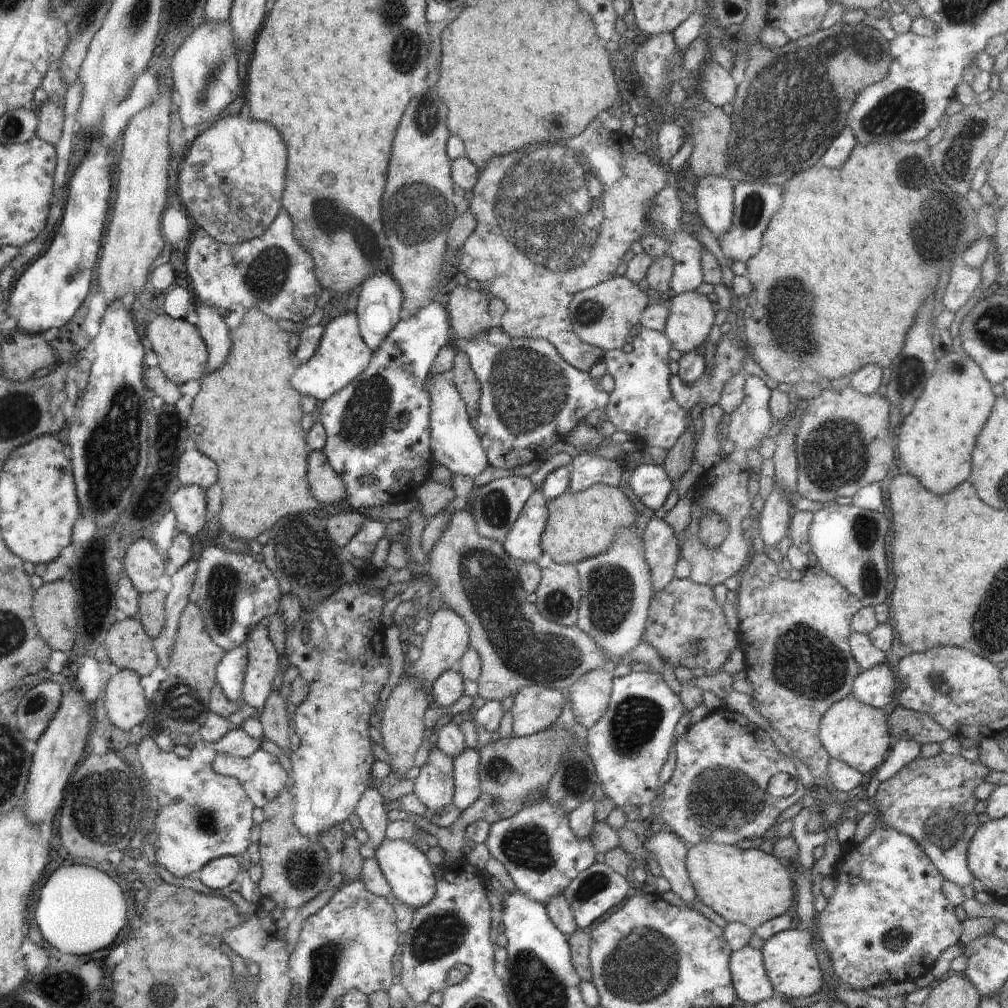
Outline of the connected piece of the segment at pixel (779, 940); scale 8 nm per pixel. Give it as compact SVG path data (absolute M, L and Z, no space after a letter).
M792 928L769 938L761 948L763 965L776 995L803 998L816 994L826 984L823 970L813 949L811 934L802 928Z

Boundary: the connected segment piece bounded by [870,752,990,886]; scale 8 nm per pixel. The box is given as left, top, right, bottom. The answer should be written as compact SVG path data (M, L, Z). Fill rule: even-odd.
M941 752L929 758L918 756L905 764L905 767L891 779L879 783L876 794L871 797L870 802L875 809L878 824L884 824L890 829L896 829L896 832L913 838L946 881L966 886L975 879L967 865L967 850L974 833L981 826L978 814L974 810L974 805L978 801L974 797L974 790L988 774L990 771L982 762L968 761L961 755L952 756Z

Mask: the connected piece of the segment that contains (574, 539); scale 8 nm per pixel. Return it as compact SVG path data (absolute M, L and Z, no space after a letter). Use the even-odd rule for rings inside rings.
M602 483L573 493L566 491L547 502L549 520L541 536L541 549L554 563L575 563L606 552L613 536L635 524L636 511L618 487Z

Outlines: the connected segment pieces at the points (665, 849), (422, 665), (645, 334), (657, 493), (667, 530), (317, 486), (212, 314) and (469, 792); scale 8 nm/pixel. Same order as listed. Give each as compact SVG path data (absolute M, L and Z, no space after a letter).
M668 828L642 840L644 848L651 851L658 862L662 876L671 884L671 891L681 896L687 906L692 908L692 901L697 895L686 866L689 846Z
M443 606L432 613L429 621L429 629L424 634L421 657L413 664L409 664L407 671L424 684L429 686L443 673L450 669L458 669L459 660L469 647L469 630L464 619L448 606Z
M643 328L630 342L630 353L614 349L603 354L602 361L607 364L607 372L615 382L615 388L609 394L605 407L606 416L617 431L631 434L638 444L660 446L669 450L691 425L690 411L685 411L674 400L670 390L668 365L672 360L668 352L673 348L671 340L663 332Z
M640 465L632 470L629 480L634 496L646 508L656 511L665 507L669 492L673 489L664 468L661 465Z
M654 517L646 525L643 543L653 580L653 594L661 591L675 577L680 542L681 538L664 519Z
M310 450L308 456L308 484L314 498L324 505L345 500L345 484L330 466L323 451Z
M198 302L196 312L198 316L196 326L207 346L209 368L216 370L218 366L222 366L230 352L232 332L213 306Z
M466 747L453 758L453 803L464 810L480 796L479 752Z

